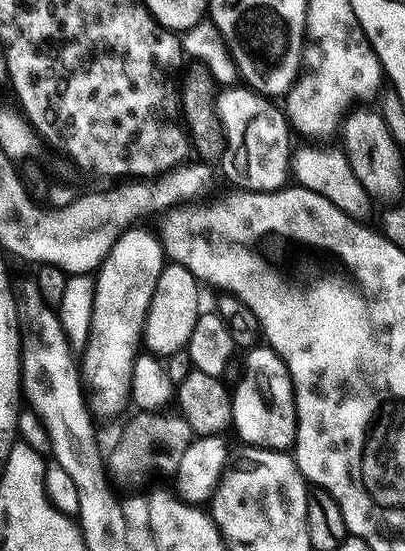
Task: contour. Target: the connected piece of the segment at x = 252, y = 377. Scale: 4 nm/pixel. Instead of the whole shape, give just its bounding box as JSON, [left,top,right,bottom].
[231,344,296,451]

